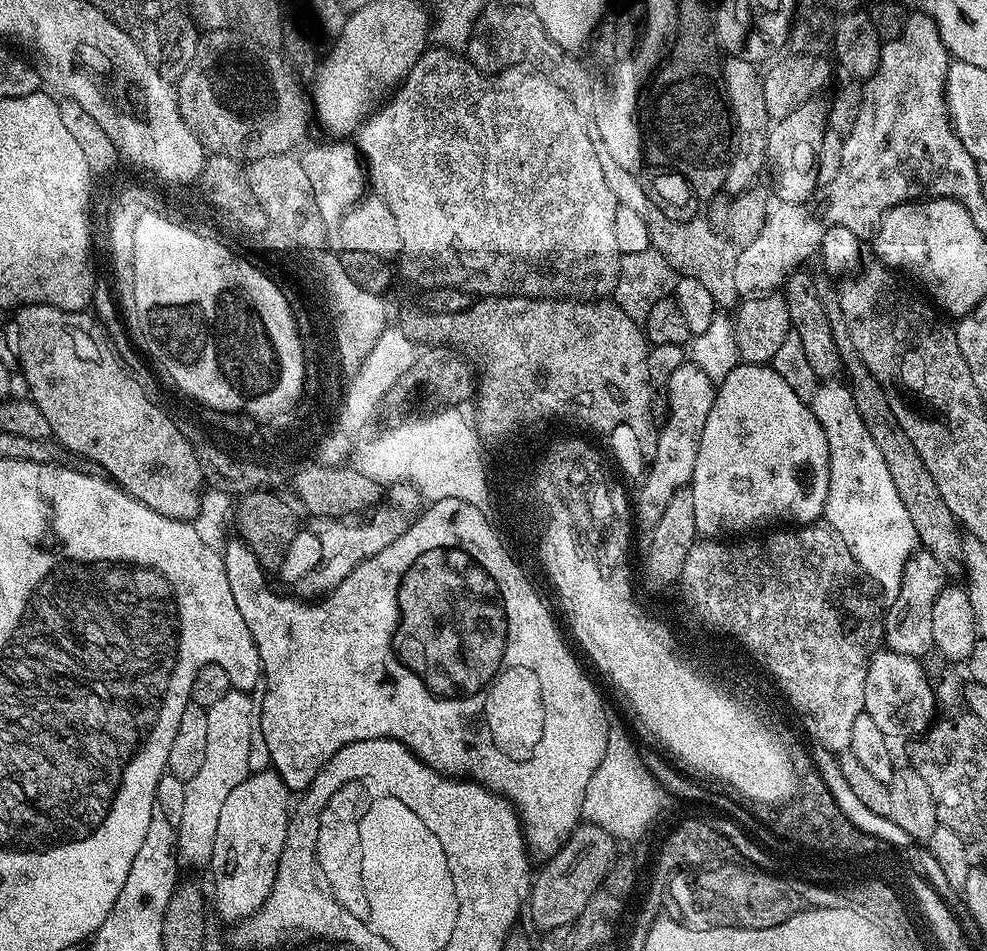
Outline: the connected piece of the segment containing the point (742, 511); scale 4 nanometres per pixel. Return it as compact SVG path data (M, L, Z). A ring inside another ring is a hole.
M741 363L726 379L719 381L716 403L712 406L712 413L708 415L708 422L700 439L698 458L690 485L694 494L694 522L696 523L697 533L701 537L720 536L731 531L744 532L747 528L756 528L759 524L766 523L767 520L786 520L796 523L793 524L796 526L815 525L825 515L824 507L827 506L828 481L829 460L826 434L820 423L816 421L816 415L813 414L811 407L805 401L800 400L790 390L790 386L786 386L786 382L778 375L775 367Z

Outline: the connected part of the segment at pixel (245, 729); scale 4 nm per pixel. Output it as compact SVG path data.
M230 690L226 694L226 698L220 699L219 702L214 702L214 706L210 706L206 709L208 717L206 718L206 762L202 762L202 770L198 770L198 774L194 774L194 778L190 778L184 785L186 790L186 802L182 809L182 822L178 825L178 835L176 838L176 846L178 849L178 856L181 861L184 860L188 864L204 864L207 865L212 859L212 851L215 848L216 835L218 834L219 819L222 815L222 806L226 806L226 798L230 798L230 790L234 790L243 780L246 780L250 776L250 738L252 733L257 731L258 728L258 708L254 703L252 705L253 697L246 692L237 692Z

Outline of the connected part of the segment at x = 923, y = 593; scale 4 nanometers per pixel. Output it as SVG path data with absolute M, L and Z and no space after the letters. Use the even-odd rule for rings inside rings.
M917 551L905 562L895 605L888 609L883 619L882 637L884 644L892 640L892 632L896 632L896 628L900 628L900 620L904 620L904 624L908 624L908 628L904 628L904 632L896 632L896 636L904 636L904 648L900 648L900 644L891 644L887 651L915 658L924 658L927 652L933 651L930 638L934 634L934 630L930 627L930 614L934 610L934 602L938 602L938 594L942 594L942 590L946 586L944 579L946 579L944 568L929 552ZM912 620L919 621L919 624L912 624ZM916 636L920 636L920 644L912 644L912 648L908 648L908 640L916 640Z

